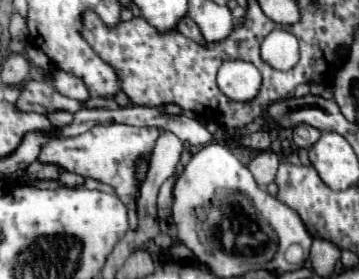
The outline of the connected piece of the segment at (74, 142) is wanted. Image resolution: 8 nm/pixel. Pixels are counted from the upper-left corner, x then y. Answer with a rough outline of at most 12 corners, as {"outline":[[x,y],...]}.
{"outline":[[96,125],[48,141],[40,161],[112,185],[136,211],[156,127]]}

